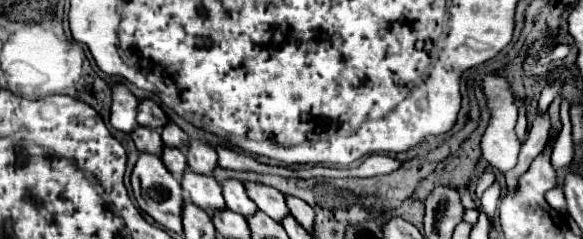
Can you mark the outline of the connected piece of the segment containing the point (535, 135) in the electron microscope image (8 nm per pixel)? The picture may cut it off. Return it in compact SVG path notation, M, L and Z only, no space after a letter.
M539 113L535 115L535 121L531 125L531 131L529 131L529 137L527 141L523 143L521 147L521 153L519 153L519 163L513 167L513 171L505 173L505 179L507 179L507 189L513 189L517 185L517 179L521 173L525 173L531 165L531 161L543 151L545 143L547 143L547 133L549 133L549 127L551 127L551 121L549 121L549 113Z

